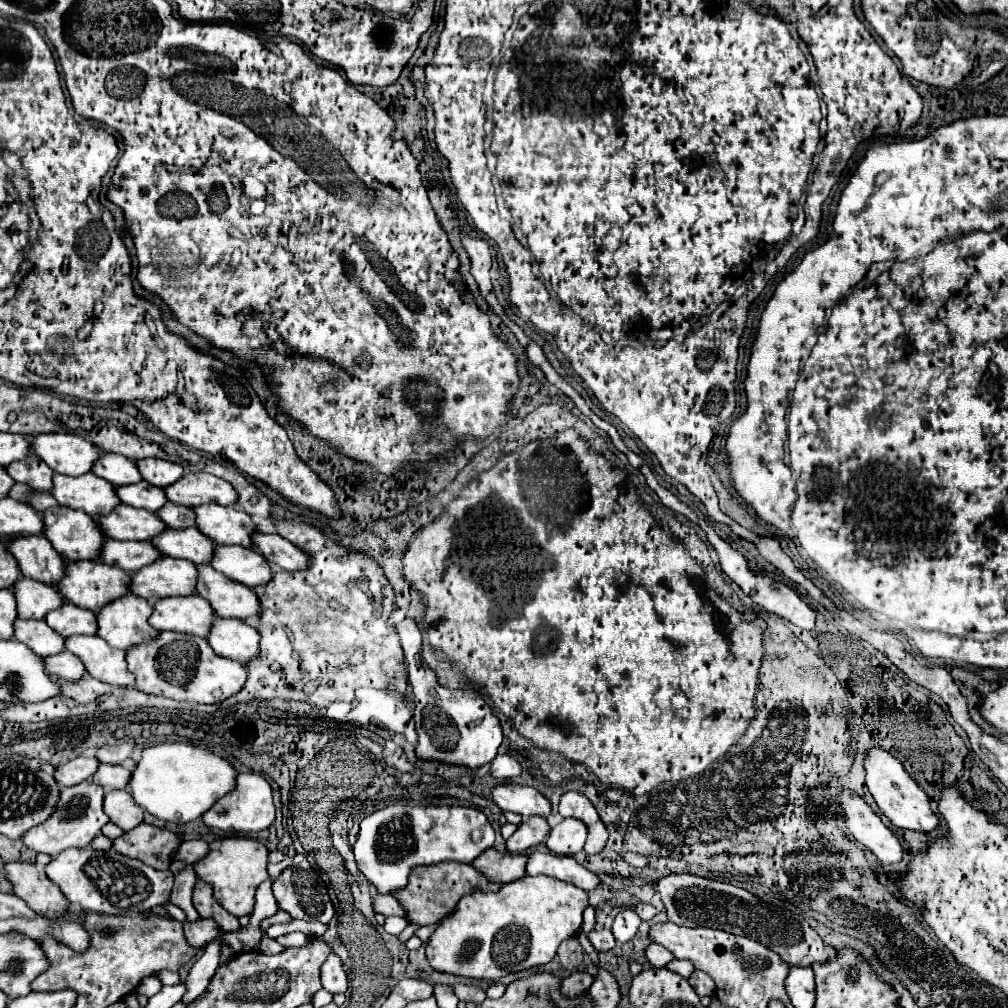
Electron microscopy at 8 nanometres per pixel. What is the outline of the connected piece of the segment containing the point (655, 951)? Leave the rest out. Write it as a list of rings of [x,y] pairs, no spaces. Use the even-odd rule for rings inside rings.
[[[650,943],[650,945],[648,945],[646,957],[648,957],[648,961],[650,961],[654,967],[664,967],[668,961],[674,959],[674,955],[672,955],[668,949],[660,947],[658,943]]]

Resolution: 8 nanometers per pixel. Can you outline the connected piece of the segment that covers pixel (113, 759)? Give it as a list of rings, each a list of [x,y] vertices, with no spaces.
[[[122,743],[122,745],[104,745],[96,751],[96,759],[100,759],[100,763],[122,763],[130,751],[132,751],[132,743]]]

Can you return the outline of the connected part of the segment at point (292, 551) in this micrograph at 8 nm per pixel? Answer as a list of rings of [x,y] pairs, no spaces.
[[[256,533],[254,547],[258,551],[262,551],[262,555],[268,559],[268,563],[276,569],[284,569],[290,573],[308,569],[308,563],[310,563],[308,555],[304,555],[304,551],[300,551],[296,545],[288,543],[288,539],[280,537],[280,535]]]

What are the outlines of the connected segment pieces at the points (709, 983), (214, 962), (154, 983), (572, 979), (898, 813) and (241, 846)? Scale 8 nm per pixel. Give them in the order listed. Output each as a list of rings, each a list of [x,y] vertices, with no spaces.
[[[694,971],[690,977],[688,977],[688,983],[690,987],[696,991],[698,997],[704,997],[704,995],[714,995],[714,981],[704,975],[702,971]]]
[[[214,939],[208,943],[208,947],[204,949],[204,955],[194,963],[194,967],[190,969],[190,975],[186,979],[186,995],[182,997],[184,1003],[192,1003],[200,993],[204,993],[204,989],[208,987],[216,967],[218,967],[218,961],[220,961],[220,945],[222,941],[220,939]]]
[[[157,976],[145,978],[137,987],[136,992],[138,992],[139,995],[144,995],[147,998],[150,998],[151,993],[155,993],[155,988],[162,988],[163,986],[158,980]]]
[[[574,971],[574,973],[570,973],[566,979],[562,979],[560,991],[562,991],[564,997],[570,997],[570,999],[580,997],[582,993],[586,993],[586,991],[590,989],[592,979],[594,979],[594,977],[592,977],[590,973],[586,973],[586,971]]]
[[[870,747],[866,751],[864,771],[866,771],[868,791],[872,793],[872,797],[876,799],[876,805],[892,821],[894,827],[914,829],[914,831],[932,831],[938,825],[938,817],[932,813],[928,805],[928,795],[916,785],[916,781],[906,773],[902,763],[894,755],[884,751],[882,747]]]
[[[226,837],[226,839],[216,839],[212,843],[212,851],[196,861],[192,867],[198,875],[198,879],[204,879],[204,883],[212,885],[216,901],[232,915],[242,917],[250,915],[254,907],[254,893],[262,881],[268,879],[268,847],[250,837]]]

